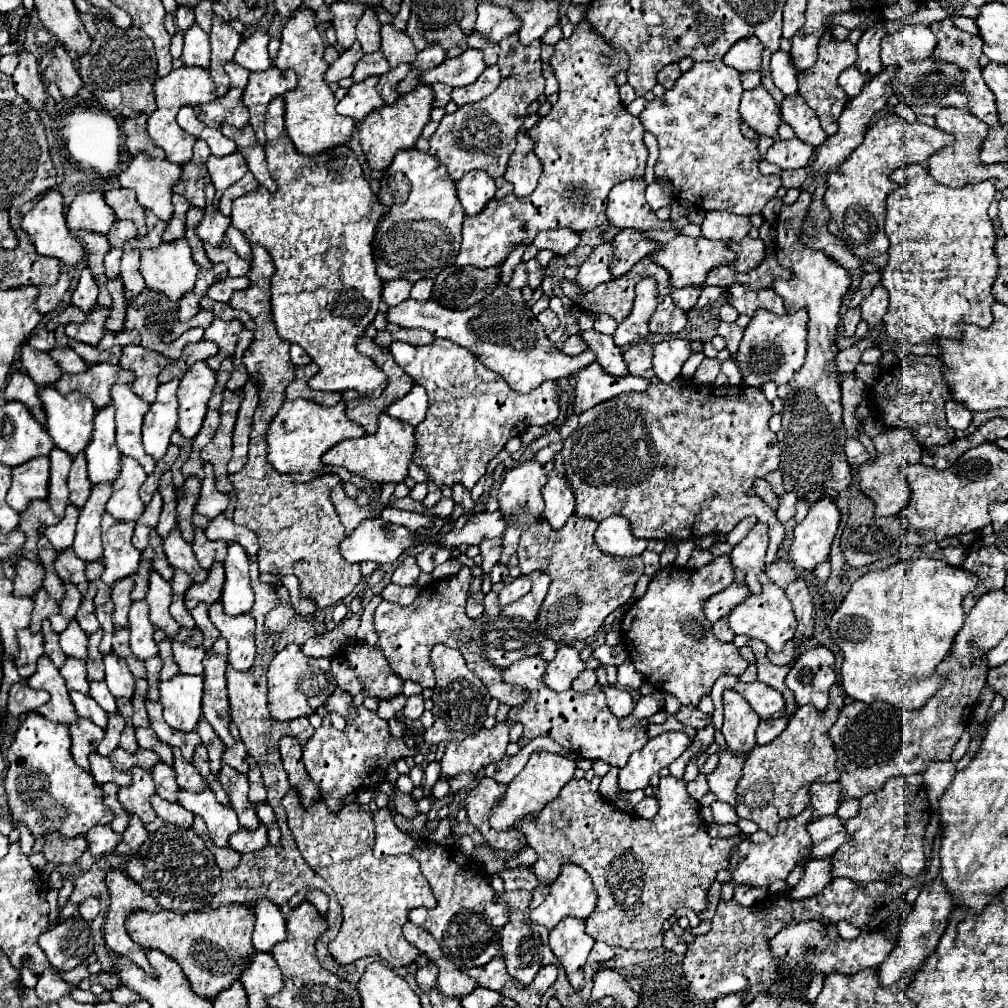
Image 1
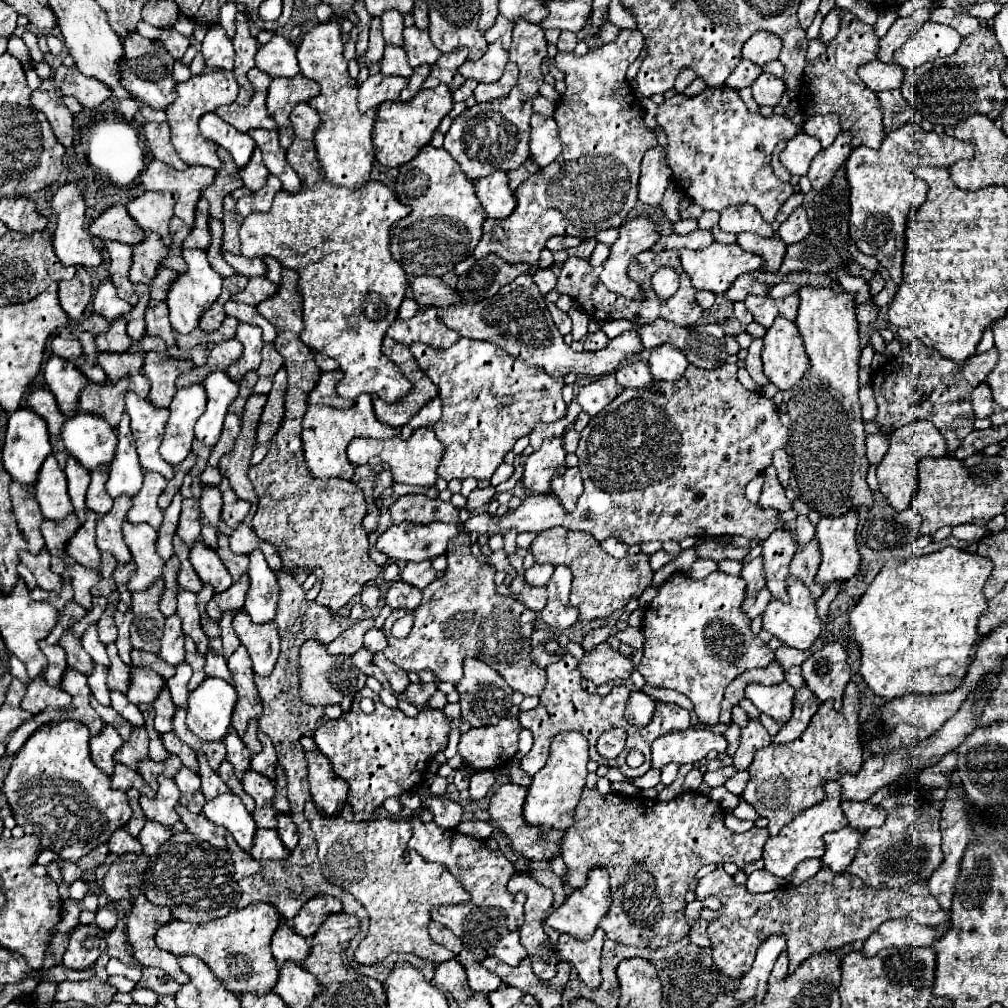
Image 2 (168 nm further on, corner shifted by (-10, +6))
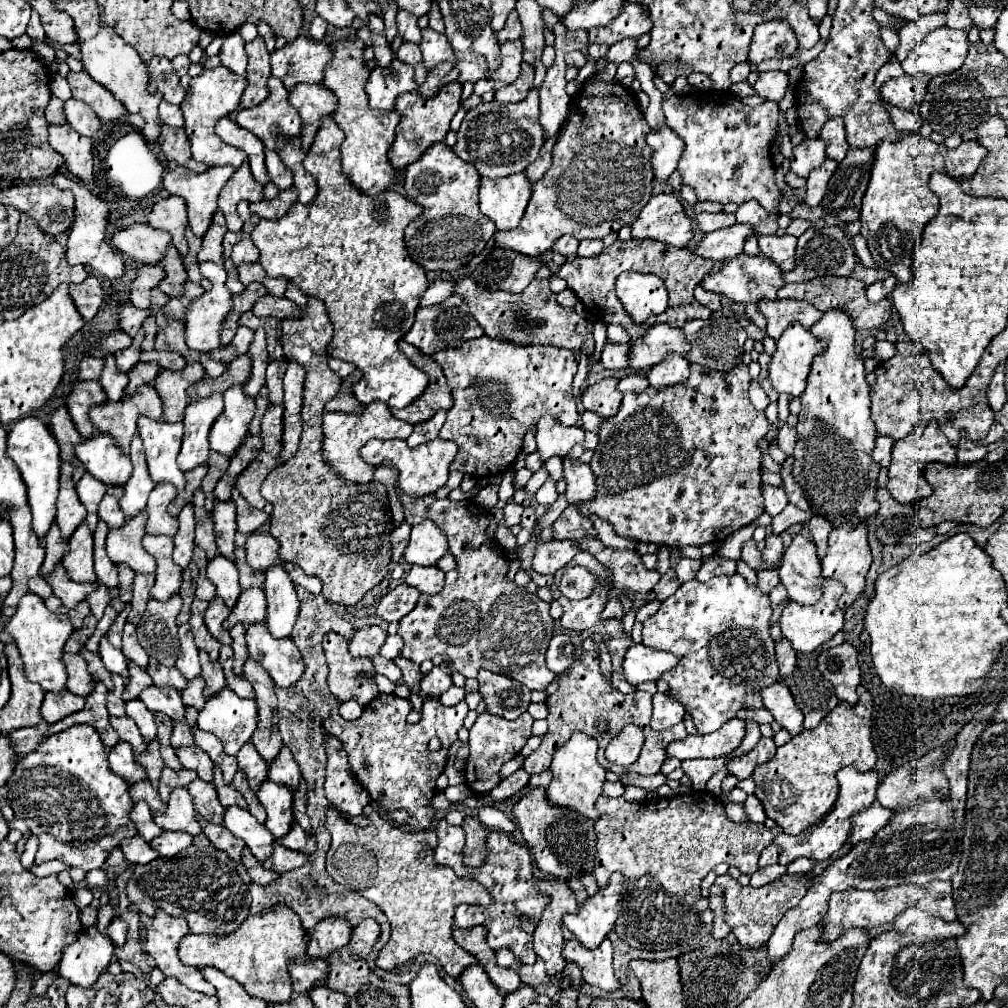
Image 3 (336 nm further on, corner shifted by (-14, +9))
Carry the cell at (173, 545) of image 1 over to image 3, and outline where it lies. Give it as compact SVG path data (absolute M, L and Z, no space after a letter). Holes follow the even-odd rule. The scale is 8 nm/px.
M216 556L214 560L210 560L206 576L216 586L218 598L222 598L228 608L234 608L242 592L238 584L238 570L234 568L234 562L226 560L224 556Z

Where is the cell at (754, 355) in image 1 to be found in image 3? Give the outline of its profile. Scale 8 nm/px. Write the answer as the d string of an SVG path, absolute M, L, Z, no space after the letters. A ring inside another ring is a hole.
M790 324L776 346L776 354L770 360L770 382L776 392L798 398L806 390L806 378L814 356L822 354L826 344L800 324Z

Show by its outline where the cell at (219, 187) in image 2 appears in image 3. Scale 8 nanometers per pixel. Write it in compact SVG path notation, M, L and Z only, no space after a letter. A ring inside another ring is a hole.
M244 162L234 172L234 176L222 188L220 198L218 198L218 206L226 216L226 226L228 226L230 232L240 232L242 230L242 220L236 212L236 206L238 206L240 200L246 200L246 202L264 200L264 186L254 180L248 162Z

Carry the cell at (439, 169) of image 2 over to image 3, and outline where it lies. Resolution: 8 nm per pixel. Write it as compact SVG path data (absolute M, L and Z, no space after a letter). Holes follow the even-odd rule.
M438 142L432 144L420 160L406 168L404 188L408 198L422 206L422 216L406 228L406 248L412 260L426 270L458 270L478 256L496 226L480 212L478 206L480 176L472 164L460 160L452 148Z

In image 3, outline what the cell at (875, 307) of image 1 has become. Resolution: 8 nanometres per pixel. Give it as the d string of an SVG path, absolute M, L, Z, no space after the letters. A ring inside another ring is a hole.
M920 132L908 134L898 142L880 142L872 166L872 176L868 190L862 200L860 234L866 238L870 254L876 262L876 268L888 270L898 276L900 282L912 280L914 248L926 228L926 224L938 212L938 198L928 188L928 180L936 172L944 172L956 180L974 176L978 164L984 160L986 148L978 142L962 142L958 148L950 150L944 144L936 144L930 138L924 138Z

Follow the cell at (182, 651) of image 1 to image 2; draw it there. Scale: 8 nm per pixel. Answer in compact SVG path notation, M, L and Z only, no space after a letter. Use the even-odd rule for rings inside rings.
M210 637L208 647L210 647L210 651L206 653L206 665L204 665L206 675L222 677L222 679L226 679L228 683L232 683L230 671L228 671L228 667L226 667L226 659L224 659L224 655L222 655L222 639L220 639L220 637Z

